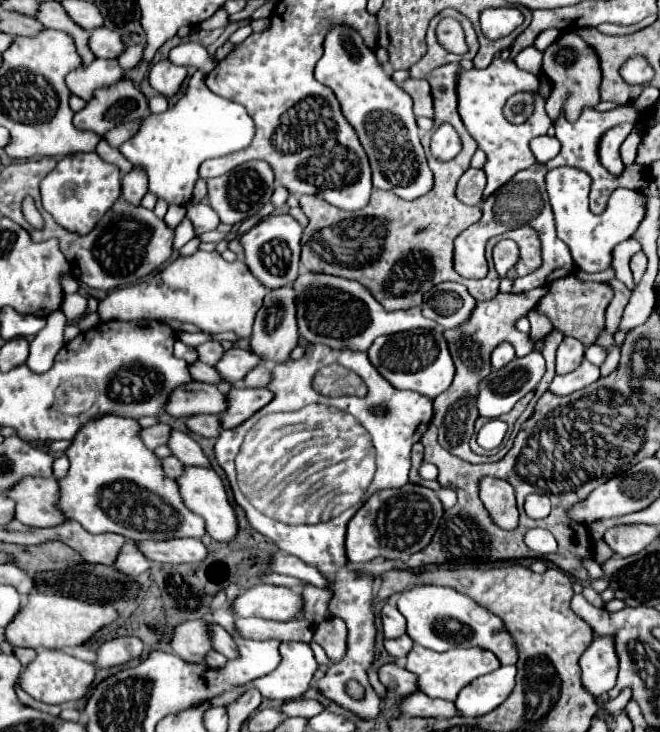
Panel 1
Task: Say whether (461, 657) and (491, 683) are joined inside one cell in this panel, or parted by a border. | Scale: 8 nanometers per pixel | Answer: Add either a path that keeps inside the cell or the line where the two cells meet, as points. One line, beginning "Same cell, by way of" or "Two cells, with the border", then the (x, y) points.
Two cells, with the border (455, 702), (460, 690), (463, 690), (464, 686), (475, 681), (476, 678), (484, 676), (484, 674), (492, 673), (500, 668), (501, 665)

